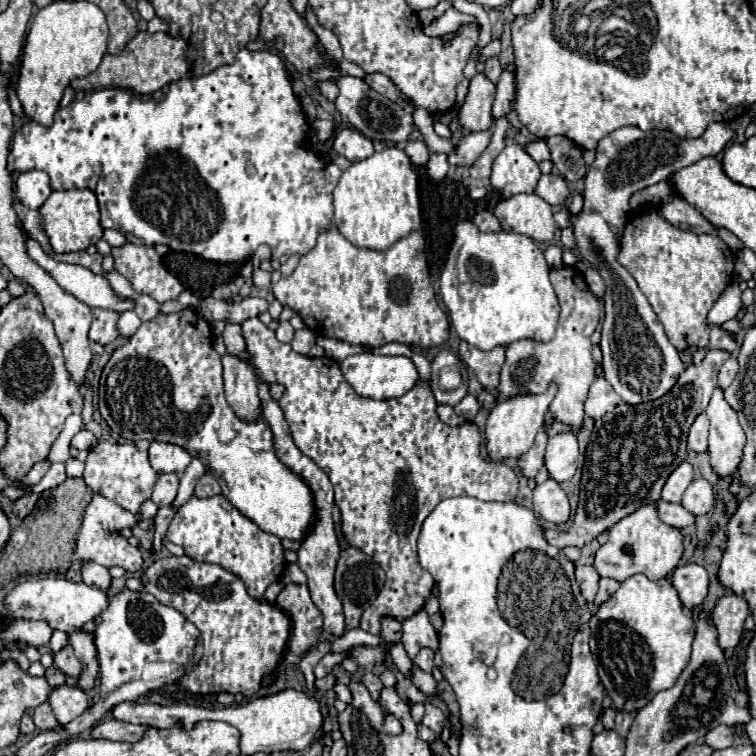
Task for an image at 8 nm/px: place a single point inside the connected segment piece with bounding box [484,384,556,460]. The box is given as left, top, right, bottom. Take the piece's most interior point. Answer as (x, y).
(512, 424)

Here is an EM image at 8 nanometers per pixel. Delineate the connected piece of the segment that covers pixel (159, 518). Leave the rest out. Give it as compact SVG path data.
M170 506L170 508L160 508L158 510L158 514L156 514L156 518L154 518L154 526L156 526L156 534L154 534L153 540L153 551L158 554L160 552L160 548L162 548L162 540L164 540L164 534L166 534L166 530L168 530L168 524L170 524L170 520L174 518L174 514L176 514L176 510Z

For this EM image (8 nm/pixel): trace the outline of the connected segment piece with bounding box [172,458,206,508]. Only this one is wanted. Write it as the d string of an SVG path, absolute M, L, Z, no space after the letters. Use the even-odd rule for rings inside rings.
M194 458L194 460L190 462L190 466L184 470L184 474L180 476L178 496L176 496L176 498L174 498L174 502L172 502L172 506L174 506L174 508L184 506L184 504L188 502L188 498L192 498L192 494L194 494L194 486L196 486L198 478L200 478L200 476L204 476L204 474L206 474L204 464L202 464L198 458Z

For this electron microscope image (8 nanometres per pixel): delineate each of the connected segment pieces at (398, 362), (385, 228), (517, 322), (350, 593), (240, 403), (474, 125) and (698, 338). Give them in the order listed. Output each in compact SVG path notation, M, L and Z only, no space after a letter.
M360 352L344 358L340 362L340 370L346 382L366 398L398 398L406 394L414 382L418 380L418 370L406 356L376 356L372 352Z
M396 146L352 164L334 188L334 224L354 246L386 250L410 232L420 230L421 223L416 172L404 150Z
M464 220L464 222L458 222L456 230L454 230L454 242L452 242L452 248L450 248L450 254L448 254L448 260L446 260L446 266L442 270L442 276L440 276L440 296L450 312L450 320L458 332L458 336L462 340L466 340L468 344L480 348L480 350L492 350L494 346L508 346L516 340L538 340L538 342L550 342L554 338L554 330L556 330L556 322L558 322L558 314L560 314L560 306L558 306L558 300L556 300L556 294L554 294L554 288L550 284L550 278L548 278L548 264L544 260L544 254L542 250L536 246L536 242L524 234L516 234L516 232L480 232L472 222Z
M346 548L340 552L334 588L336 588L338 598L342 600L342 606L344 606L344 618L346 618L348 630L360 626L360 614L376 600L382 586L384 586L384 570L380 568L378 562L374 562L368 554L364 554L358 548Z
M224 354L222 364L224 364L224 390L230 408L236 412L240 420L256 422L260 414L260 398L252 366L232 354Z
M476 74L470 80L466 102L460 108L460 124L464 130L480 132L494 126L494 118L492 118L494 94L496 94L496 86L484 74Z
M646 210L626 224L618 260L638 282L678 352L692 346L708 348L706 316L734 278L734 252L718 236L678 230L656 210Z

